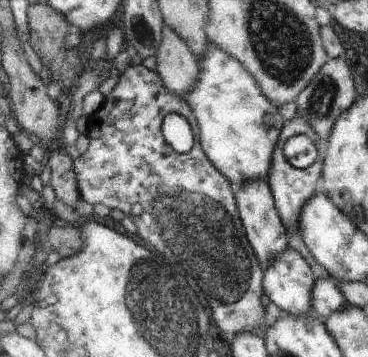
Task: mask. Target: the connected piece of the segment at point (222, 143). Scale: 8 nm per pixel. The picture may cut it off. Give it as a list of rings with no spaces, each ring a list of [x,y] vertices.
[[[209,43],[201,55],[200,66],[199,81],[184,100],[198,121],[203,151],[236,189],[245,181],[251,183],[251,179],[268,179],[273,153],[285,127],[281,111],[263,93],[246,66],[215,43]]]

